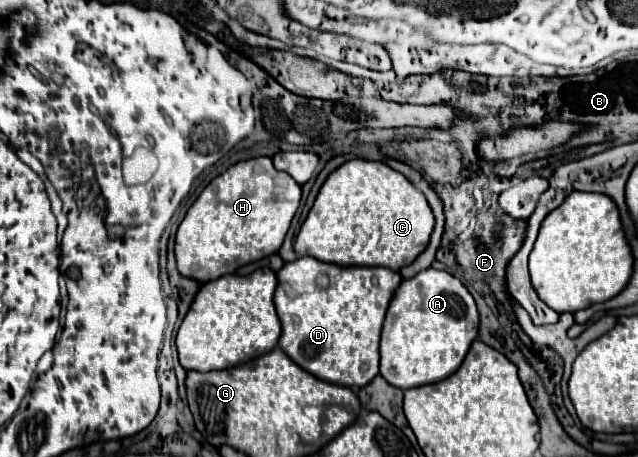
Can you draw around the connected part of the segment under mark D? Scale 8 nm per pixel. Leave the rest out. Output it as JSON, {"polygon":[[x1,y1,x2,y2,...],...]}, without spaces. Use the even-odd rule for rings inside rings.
{"polygon":[[303,256,295,262,285,264,277,272,277,280,279,284,275,290,275,308,283,326,279,348,297,366,305,368,307,372,313,372,313,376,317,376,319,380,341,384,347,388,361,388,369,384,379,374,379,334,389,300,403,280,401,274,383,266,335,266],[319,280,327,280,327,284,323,286,319,284]]}

